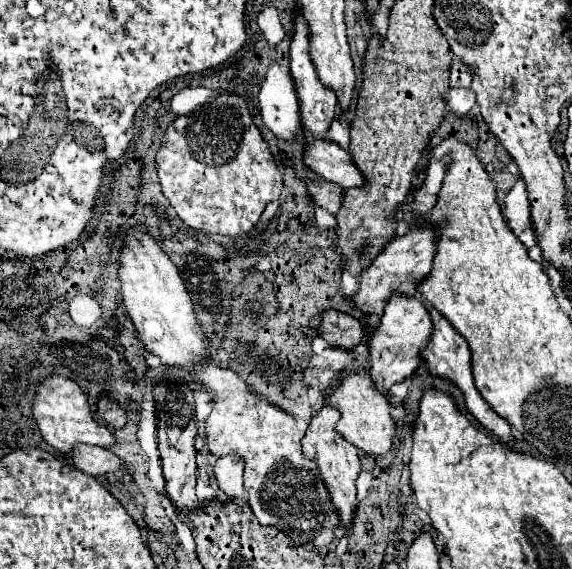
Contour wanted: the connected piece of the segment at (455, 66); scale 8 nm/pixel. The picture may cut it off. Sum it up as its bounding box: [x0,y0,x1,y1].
[450,55,472,89]

